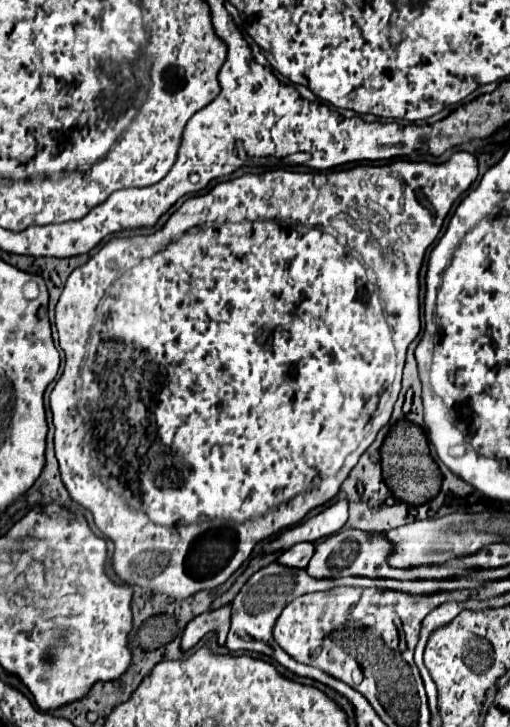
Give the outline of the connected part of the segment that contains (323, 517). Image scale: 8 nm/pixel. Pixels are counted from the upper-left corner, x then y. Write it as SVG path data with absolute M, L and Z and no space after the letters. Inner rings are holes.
M340 500L324 512L296 524L294 528L284 530L278 538L262 546L262 554L274 554L292 548L298 542L316 542L320 538L336 534L348 520L348 502Z

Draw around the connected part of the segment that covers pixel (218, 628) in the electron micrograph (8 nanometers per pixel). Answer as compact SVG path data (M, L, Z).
M222 606L222 608L214 610L214 612L196 616L196 618L186 626L186 630L184 630L184 634L182 634L182 652L194 648L194 646L196 646L206 634L210 634L210 632L216 634L216 640L218 640L218 644L222 646L228 628L230 628L230 606Z

